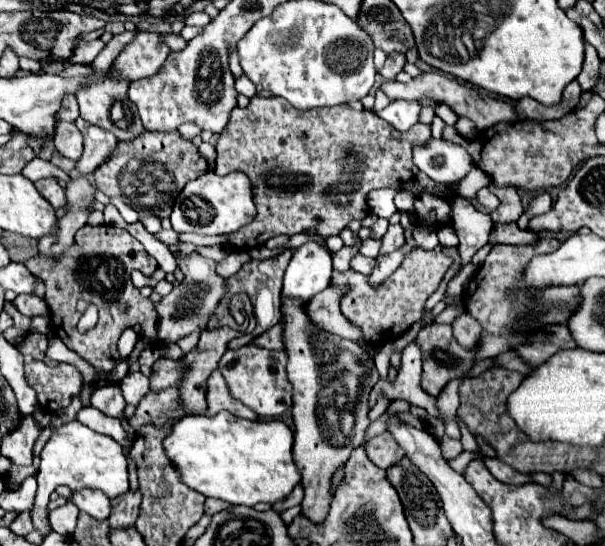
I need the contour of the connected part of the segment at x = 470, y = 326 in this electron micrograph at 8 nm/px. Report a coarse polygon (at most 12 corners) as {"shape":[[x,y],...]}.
{"shape":[[464,313],[452,323],[456,341],[466,349],[476,349],[482,327]]}

